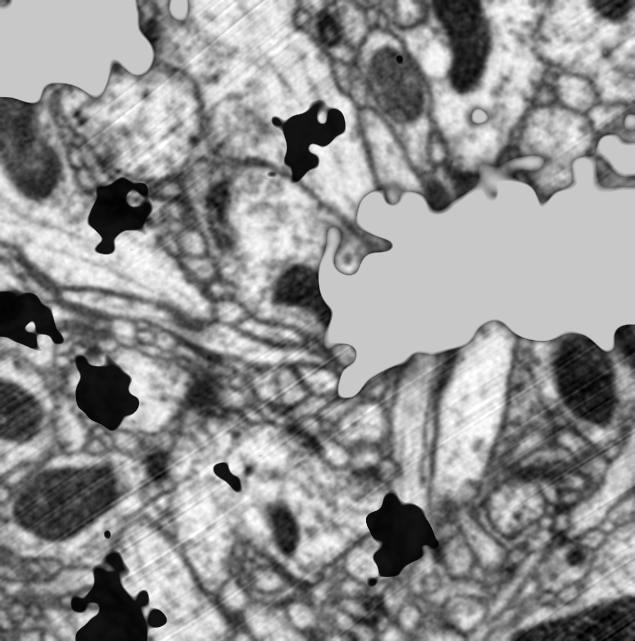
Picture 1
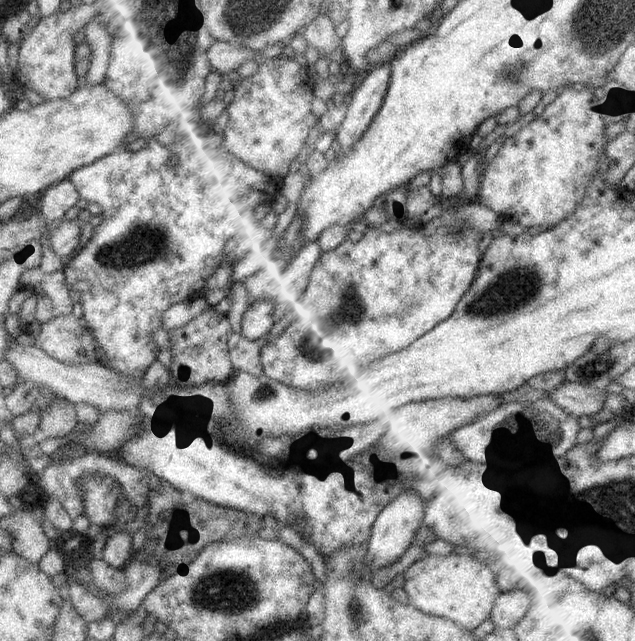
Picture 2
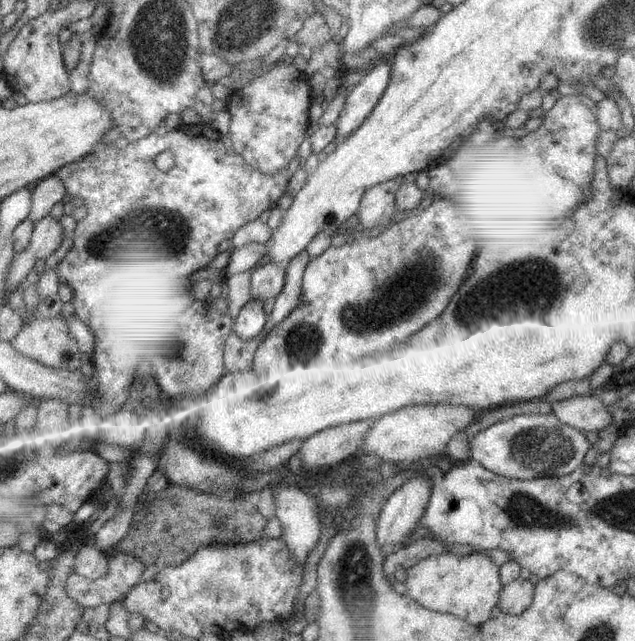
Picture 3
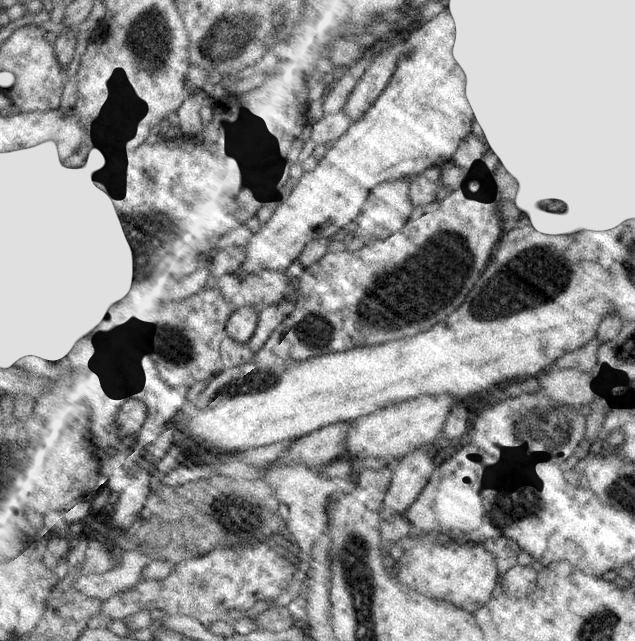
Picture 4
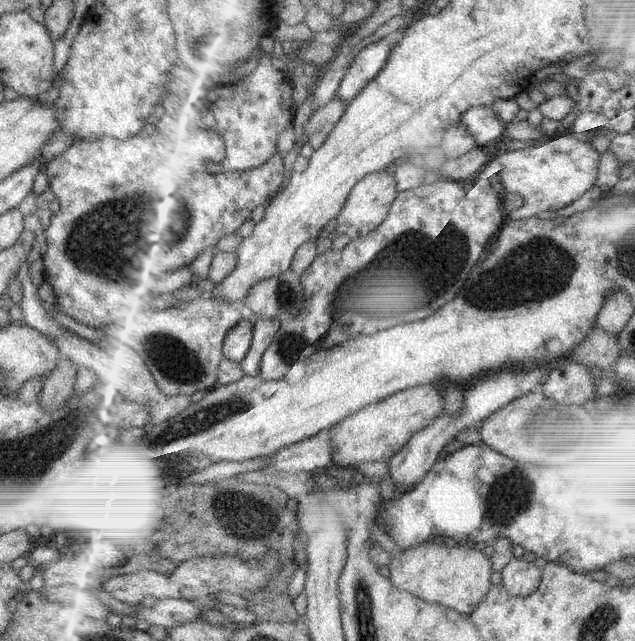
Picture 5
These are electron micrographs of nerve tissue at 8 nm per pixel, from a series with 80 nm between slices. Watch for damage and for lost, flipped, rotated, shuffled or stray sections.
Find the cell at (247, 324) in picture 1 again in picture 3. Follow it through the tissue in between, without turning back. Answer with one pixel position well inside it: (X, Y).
(294, 287)

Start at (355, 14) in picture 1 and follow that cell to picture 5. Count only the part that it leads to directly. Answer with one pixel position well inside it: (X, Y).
(567, 383)

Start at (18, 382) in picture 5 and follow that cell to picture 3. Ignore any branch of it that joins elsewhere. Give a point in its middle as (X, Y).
(53, 342)

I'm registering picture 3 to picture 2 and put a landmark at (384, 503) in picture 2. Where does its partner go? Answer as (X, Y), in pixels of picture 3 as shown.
(391, 497)

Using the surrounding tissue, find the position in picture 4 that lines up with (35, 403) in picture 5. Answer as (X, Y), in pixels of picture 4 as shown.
(36, 402)

